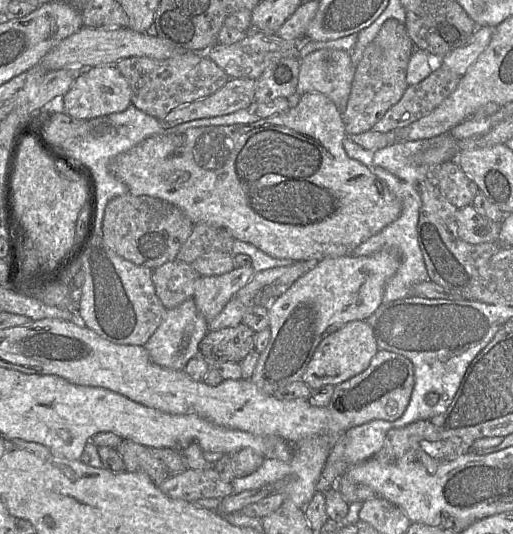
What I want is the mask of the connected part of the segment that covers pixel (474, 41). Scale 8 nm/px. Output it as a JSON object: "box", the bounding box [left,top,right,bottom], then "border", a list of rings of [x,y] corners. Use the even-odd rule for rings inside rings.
{"box":[440,26,494,76],"border":[[[478,26],[470,38],[461,47],[444,56],[440,62],[459,76],[463,76],[468,68],[478,59],[489,45],[494,28]]]}

